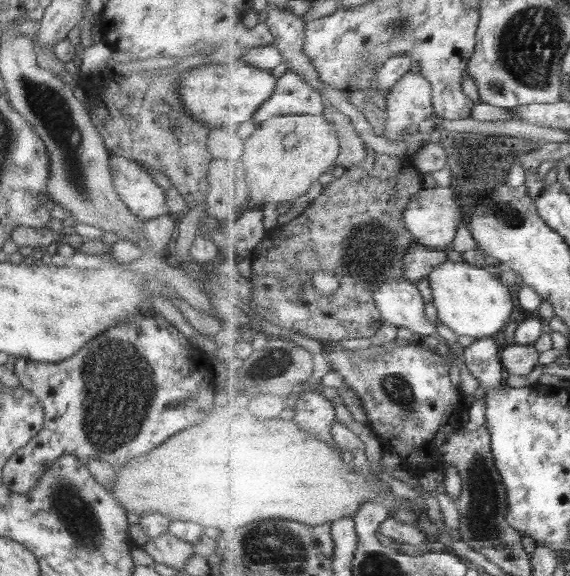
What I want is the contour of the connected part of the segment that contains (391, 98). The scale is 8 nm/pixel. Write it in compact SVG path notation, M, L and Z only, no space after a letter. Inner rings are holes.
M408 72L388 93L388 115L385 137L389 142L400 139L413 125L435 119L433 85L420 72Z

